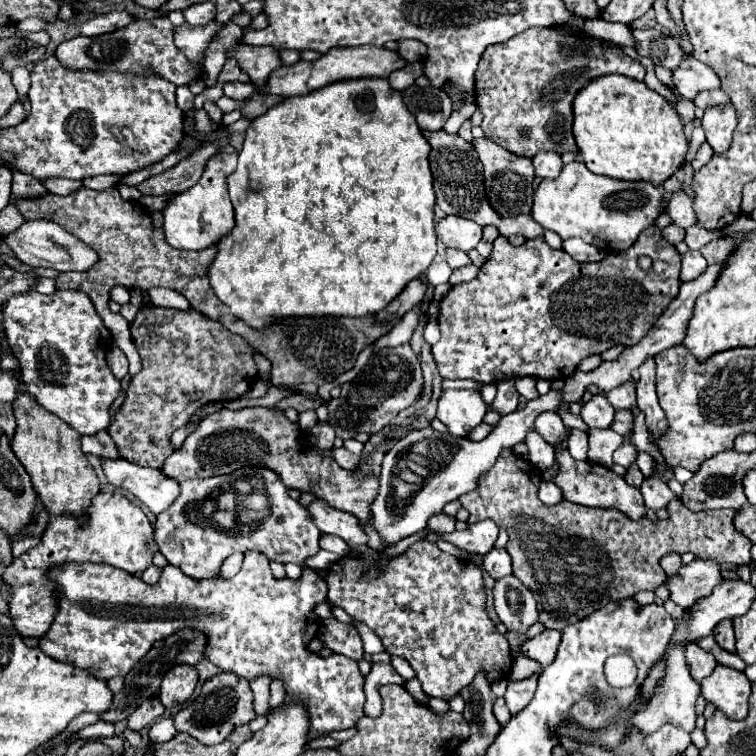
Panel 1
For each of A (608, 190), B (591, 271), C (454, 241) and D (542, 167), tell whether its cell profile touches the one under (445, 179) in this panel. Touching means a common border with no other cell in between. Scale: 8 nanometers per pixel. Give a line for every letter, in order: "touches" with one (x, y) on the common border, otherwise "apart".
A: touches (536, 222)
B: touches (535, 237)
C: touches (465, 217)
D: apart

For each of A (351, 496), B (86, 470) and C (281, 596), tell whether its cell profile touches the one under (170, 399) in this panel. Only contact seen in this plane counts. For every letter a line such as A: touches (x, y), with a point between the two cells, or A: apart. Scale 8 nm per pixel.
A: touches (166, 458)
B: apart
C: apart

